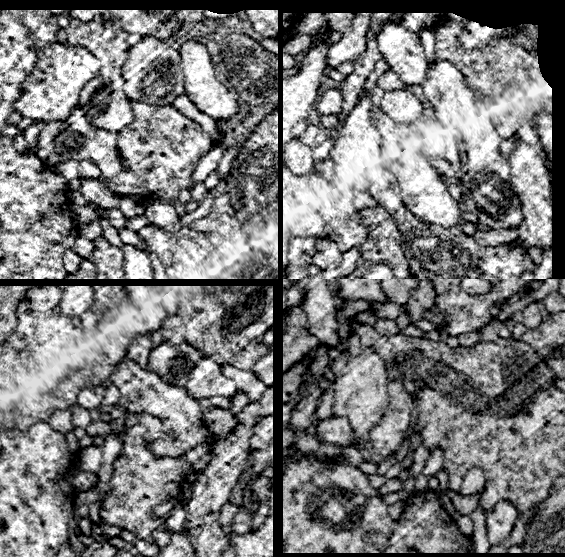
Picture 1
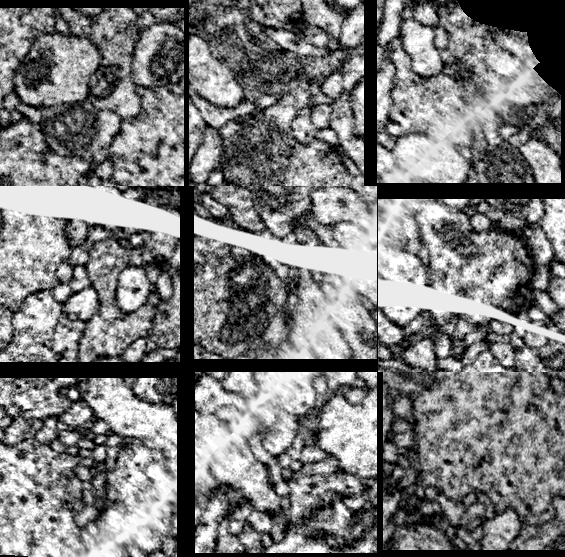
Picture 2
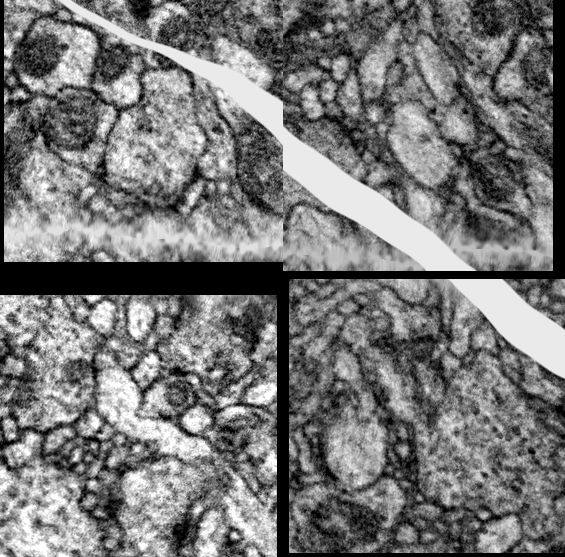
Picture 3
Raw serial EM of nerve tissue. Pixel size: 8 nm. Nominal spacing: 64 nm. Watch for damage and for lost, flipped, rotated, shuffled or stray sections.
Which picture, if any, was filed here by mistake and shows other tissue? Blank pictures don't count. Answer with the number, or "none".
none

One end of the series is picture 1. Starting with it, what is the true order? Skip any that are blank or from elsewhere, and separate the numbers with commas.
1, 2, 3

